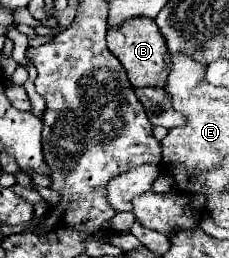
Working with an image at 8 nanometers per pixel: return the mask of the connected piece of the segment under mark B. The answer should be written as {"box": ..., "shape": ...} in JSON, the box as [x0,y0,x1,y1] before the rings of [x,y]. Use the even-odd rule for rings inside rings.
{"box":[107,18,171,88],"shape":[[[133,18],[123,22],[119,28],[107,32],[107,48],[115,54],[115,58],[127,70],[127,76],[135,88],[143,86],[157,86],[165,88],[167,76],[171,72],[171,58],[165,46],[165,40],[151,18]]]}

